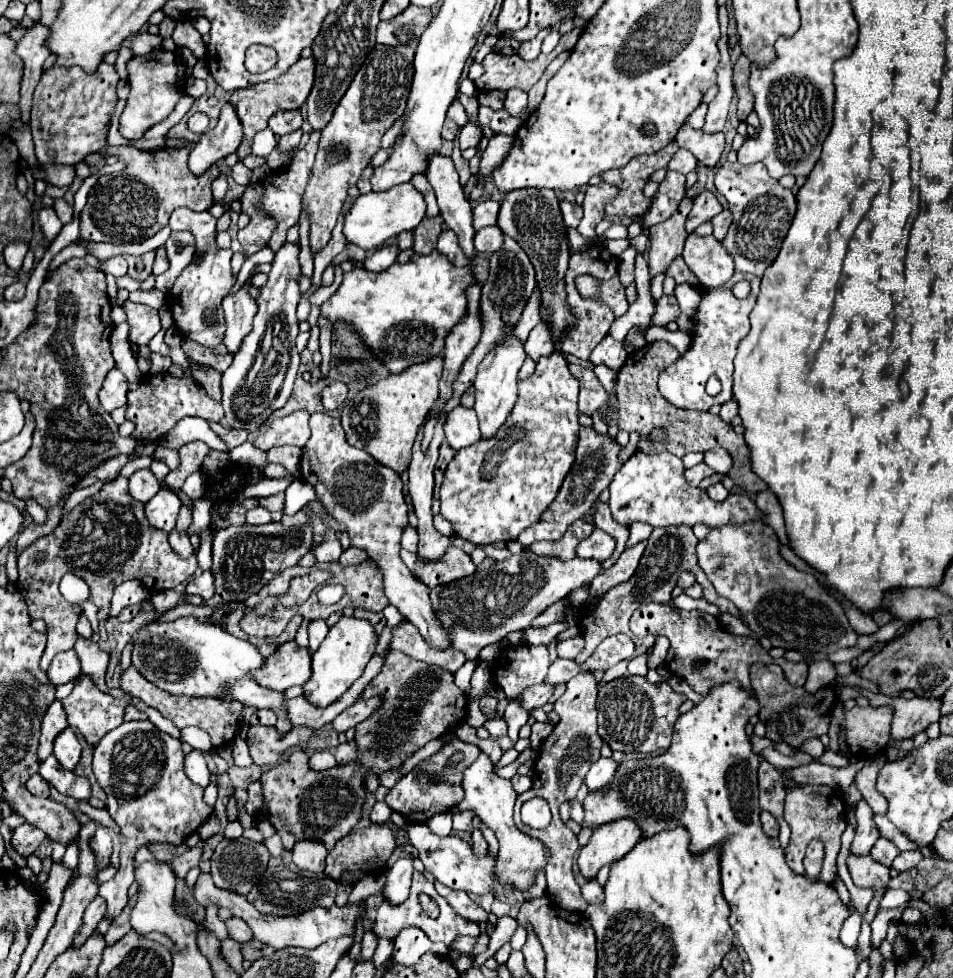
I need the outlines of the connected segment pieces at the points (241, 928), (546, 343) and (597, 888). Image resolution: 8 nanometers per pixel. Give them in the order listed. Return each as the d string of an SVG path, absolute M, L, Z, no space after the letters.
M230 918L226 920L226 930L228 930L228 936L236 942L248 942L252 940L252 932L248 928L248 924L240 918Z
M540 322L528 336L528 340L524 342L524 350L526 354L538 362L540 356L552 354L554 352L554 342L552 342L552 332L548 330L548 322Z
M592 878L582 886L582 896L588 904L598 904L604 900L604 888Z

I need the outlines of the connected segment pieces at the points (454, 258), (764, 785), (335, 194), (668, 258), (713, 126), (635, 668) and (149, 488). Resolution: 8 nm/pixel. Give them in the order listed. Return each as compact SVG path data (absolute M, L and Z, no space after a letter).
M444 230L444 232L440 234L440 238L438 238L438 248L436 248L436 250L438 250L440 254L444 254L456 268L468 264L468 260L466 260L466 256L464 256L462 248L458 246L458 238L456 238L456 234L454 234L452 230Z
M762 760L758 768L758 786L760 786L760 810L766 810L772 816L782 818L786 790L778 768L766 760Z
M376 44L364 60L364 66L360 66L356 72L352 86L338 102L332 120L324 130L320 130L318 154L304 194L304 208L310 212L312 254L318 254L328 244L342 206L348 198L348 188L358 184L362 170L370 166L372 156L380 150L384 132L402 116L408 90L412 88L412 58L414 52L408 46L392 48Z
M686 196L678 210L664 222L650 228L650 250L648 250L648 266L650 276L654 278L658 272L666 272L670 262L682 254L688 232L684 230L686 216L692 208L692 198Z
M720 8L720 28L722 28L722 38L718 42L718 50L720 50L720 64L716 68L718 72L718 94L716 98L708 104L708 114L706 114L706 122L704 122L704 132L722 132L726 116L728 116L728 108L730 108L730 100L734 96L734 88L732 88L732 60L730 60L730 48L728 48L728 10Z
M642 654L642 656L632 658L632 660L628 662L628 672L630 672L630 674L640 674L640 676L646 676L646 672L648 672L646 662L648 662L648 654Z
M150 468L136 470L130 476L130 496L138 502L146 504L158 490L160 490L160 482L156 480L156 476L152 474Z

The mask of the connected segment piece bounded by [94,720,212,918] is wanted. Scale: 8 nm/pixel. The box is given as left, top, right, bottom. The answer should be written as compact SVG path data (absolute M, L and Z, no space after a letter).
M150 720L124 722L110 730L94 750L94 774L106 792L106 810L122 828L124 842L120 850L118 874L100 884L100 896L108 902L106 916L116 918L128 904L128 888L134 882L132 860L140 844L148 840L170 842L180 846L190 834L194 834L212 814L202 798L202 788L194 784L182 770L184 752L182 742L162 730Z

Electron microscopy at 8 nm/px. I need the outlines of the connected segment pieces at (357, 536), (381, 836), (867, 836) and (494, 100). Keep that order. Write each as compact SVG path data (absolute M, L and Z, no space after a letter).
M314 412L310 416L310 428L312 436L302 448L300 458L302 482L312 484L316 498L324 506L326 514L334 522L346 526L350 544L364 550L368 554L368 560L374 562L378 570L382 570L384 594L390 604L394 604L400 614L404 614L408 622L412 622L420 630L430 646L448 648L450 636L434 616L428 598L430 588L424 586L416 576L412 576L412 572L400 560L400 538L404 534L404 528L410 526L400 476L392 468L376 462L368 452L350 446L338 418L328 416L326 412Z
M372 824L370 828L354 830L336 842L334 850L326 858L326 874L334 880L340 878L344 870L360 872L368 858L380 858L380 868L384 868L386 860L394 852L396 842L392 830L384 824Z
M864 800L856 806L856 820L858 820L858 828L856 828L854 842L850 846L850 854L870 854L880 834L876 824L872 822L872 810Z
M491 90L488 92L480 91L478 95L478 102L484 106L488 106L494 110L500 110L504 108L504 101L506 93L499 90Z

